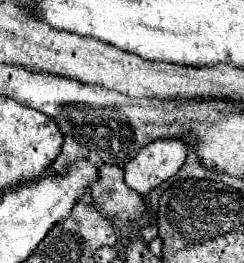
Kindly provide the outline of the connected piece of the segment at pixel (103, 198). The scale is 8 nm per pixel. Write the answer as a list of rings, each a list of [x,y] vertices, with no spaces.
[[[101,165],[99,177],[91,187],[91,197],[95,207],[107,217],[133,221],[145,213],[145,199],[125,185],[123,169],[117,165]]]

